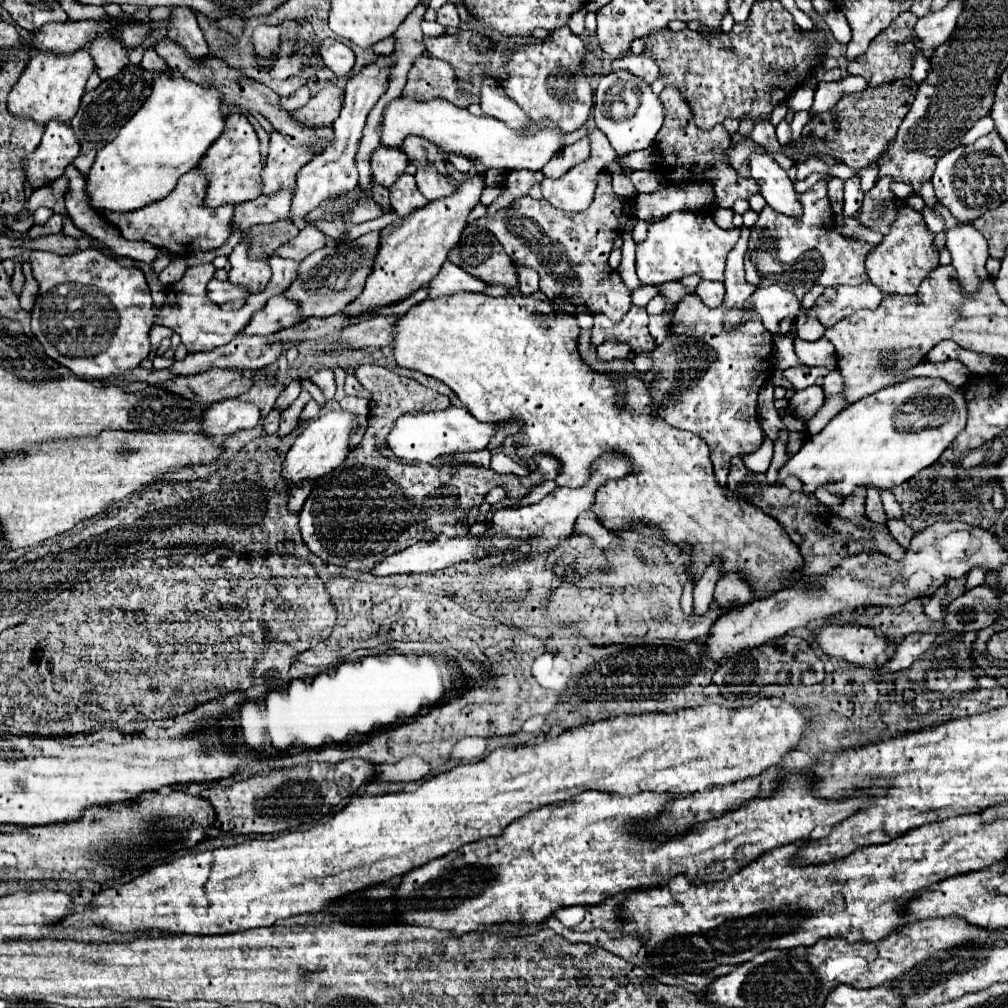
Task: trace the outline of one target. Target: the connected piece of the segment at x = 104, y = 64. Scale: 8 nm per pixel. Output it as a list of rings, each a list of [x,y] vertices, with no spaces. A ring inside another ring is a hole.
[[[96,38],[88,50],[94,58],[96,72],[102,80],[116,76],[128,64],[128,52],[114,38]]]

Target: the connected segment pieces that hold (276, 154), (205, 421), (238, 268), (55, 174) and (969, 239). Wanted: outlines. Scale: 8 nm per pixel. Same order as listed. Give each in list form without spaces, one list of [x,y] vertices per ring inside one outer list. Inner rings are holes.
[[[272,132],[270,138],[270,154],[264,162],[262,170],[262,194],[274,194],[278,190],[294,190],[298,170],[312,158],[306,148],[292,146],[280,136]]]
[[[236,398],[210,404],[206,408],[206,418],[202,418],[202,430],[212,438],[222,438],[234,434],[236,430],[254,428],[260,420],[260,412],[254,404],[240,402]]]
[[[240,242],[234,252],[230,254],[230,272],[228,272],[228,282],[234,286],[244,286],[250,294],[258,294],[266,290],[270,282],[270,266],[266,260],[250,260],[248,254],[248,244]]]
[[[50,122],[46,124],[42,142],[30,158],[22,164],[26,170],[26,182],[32,190],[54,182],[66,170],[66,166],[80,154],[80,144],[74,130],[68,124]]]
[[[962,224],[946,230],[946,248],[952,254],[952,266],[956,268],[962,292],[974,294],[980,282],[990,278],[984,268],[988,260],[987,240],[972,224]]]

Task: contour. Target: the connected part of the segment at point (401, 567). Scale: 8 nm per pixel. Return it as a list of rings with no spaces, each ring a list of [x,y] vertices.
[[[444,534],[436,536],[432,542],[418,542],[398,554],[392,554],[388,558],[384,558],[382,562],[378,562],[378,566],[370,568],[370,574],[374,576],[392,576],[392,574],[420,574],[420,572],[434,572],[440,568],[446,568],[450,564],[456,562],[476,562],[478,558],[482,558],[486,554],[484,548],[480,548],[478,544],[484,540],[484,536],[478,538],[448,538]]]

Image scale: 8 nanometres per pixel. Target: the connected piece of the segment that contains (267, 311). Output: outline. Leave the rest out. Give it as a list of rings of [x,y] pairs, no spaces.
[[[274,296],[264,306],[264,310],[260,310],[258,314],[254,314],[254,318],[250,318],[250,322],[246,324],[246,330],[242,330],[242,334],[268,336],[268,334],[274,334],[282,328],[296,326],[298,322],[300,322],[298,304],[290,302],[282,296]]]

